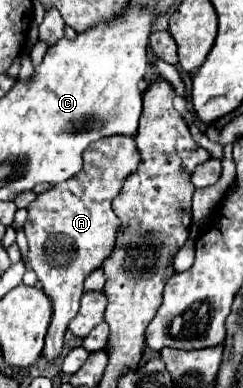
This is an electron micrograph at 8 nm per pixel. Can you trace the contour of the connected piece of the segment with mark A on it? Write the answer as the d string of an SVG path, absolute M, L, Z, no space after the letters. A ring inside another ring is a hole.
M121 135L99 139L83 153L83 169L79 175L39 193L27 207L29 215L23 231L29 241L29 253L25 265L35 271L45 293L53 299L53 319L47 329L43 349L43 357L47 361L55 361L61 353L63 335L69 321L79 311L79 299L85 293L85 277L99 269L115 247L119 219L111 203L121 193L123 181L137 169L137 165L139 151L133 139Z

